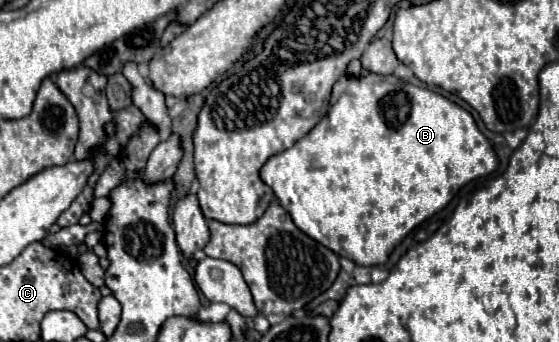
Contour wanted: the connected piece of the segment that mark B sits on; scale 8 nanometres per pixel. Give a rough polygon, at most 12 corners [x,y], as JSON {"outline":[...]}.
{"outline":[[340,77],[260,177],[356,265],[498,167],[466,109]]}

